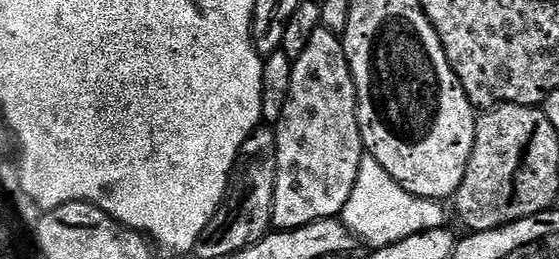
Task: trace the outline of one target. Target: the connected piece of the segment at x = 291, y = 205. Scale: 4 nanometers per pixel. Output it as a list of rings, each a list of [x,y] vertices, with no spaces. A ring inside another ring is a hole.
[[[321,27],[310,35],[310,44],[306,51],[296,61],[292,62],[292,78],[290,79],[290,95],[286,99],[286,107],[282,107],[280,120],[275,122],[276,130],[276,182],[274,183],[274,207],[272,208],[272,224],[277,230],[297,229],[306,223],[314,223],[318,219],[327,217],[340,217],[346,207],[346,199],[350,199],[350,191],[354,191],[354,183],[358,179],[358,167],[366,156],[364,140],[360,134],[358,111],[356,110],[356,84],[352,78],[352,69],[344,54],[343,40],[329,29]]]

